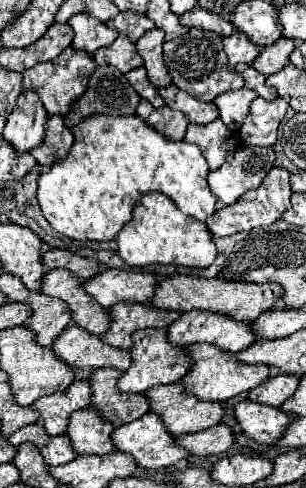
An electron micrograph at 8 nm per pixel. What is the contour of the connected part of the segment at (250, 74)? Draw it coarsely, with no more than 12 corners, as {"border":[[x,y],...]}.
{"border":[[237,64],[245,88],[263,100],[277,98],[275,88],[265,84],[265,76],[249,64]]}

